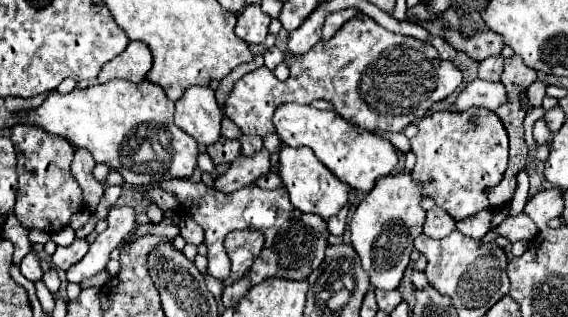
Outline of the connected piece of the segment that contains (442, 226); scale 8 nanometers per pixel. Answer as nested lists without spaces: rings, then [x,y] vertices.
[[[434,207],[426,213],[424,235],[432,237],[432,239],[440,239],[440,237],[446,237],[448,233],[452,233],[454,229],[456,229],[456,219],[450,213],[444,213],[444,209]]]

